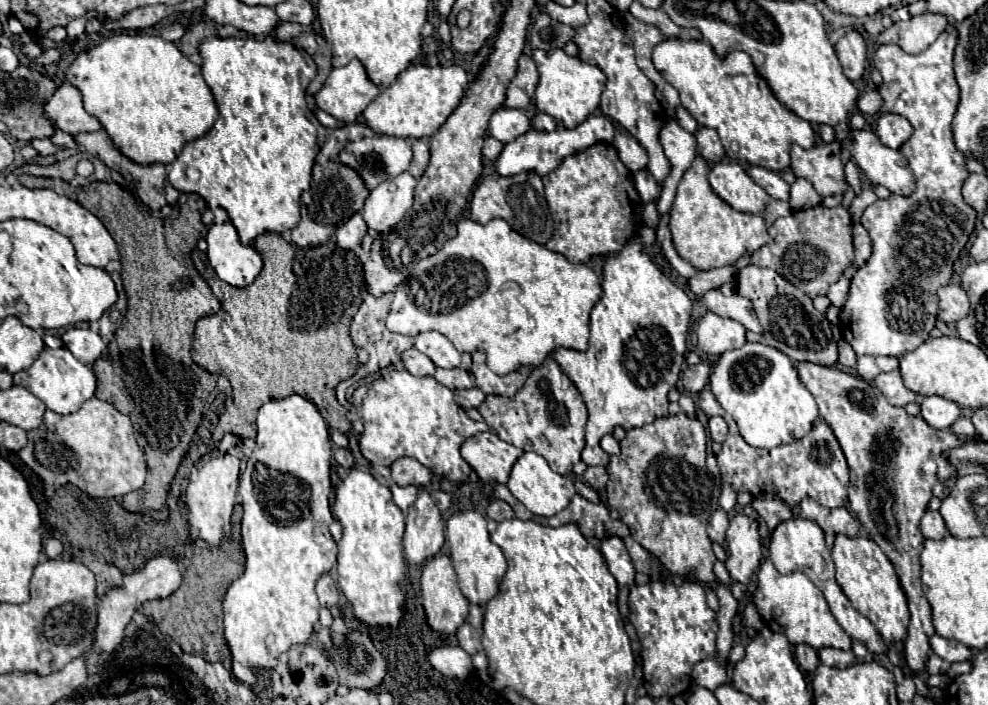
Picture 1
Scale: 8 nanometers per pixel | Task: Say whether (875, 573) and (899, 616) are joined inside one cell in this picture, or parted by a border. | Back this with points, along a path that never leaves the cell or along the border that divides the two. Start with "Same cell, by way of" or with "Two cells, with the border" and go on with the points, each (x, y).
Same cell, by way of (901, 607)

